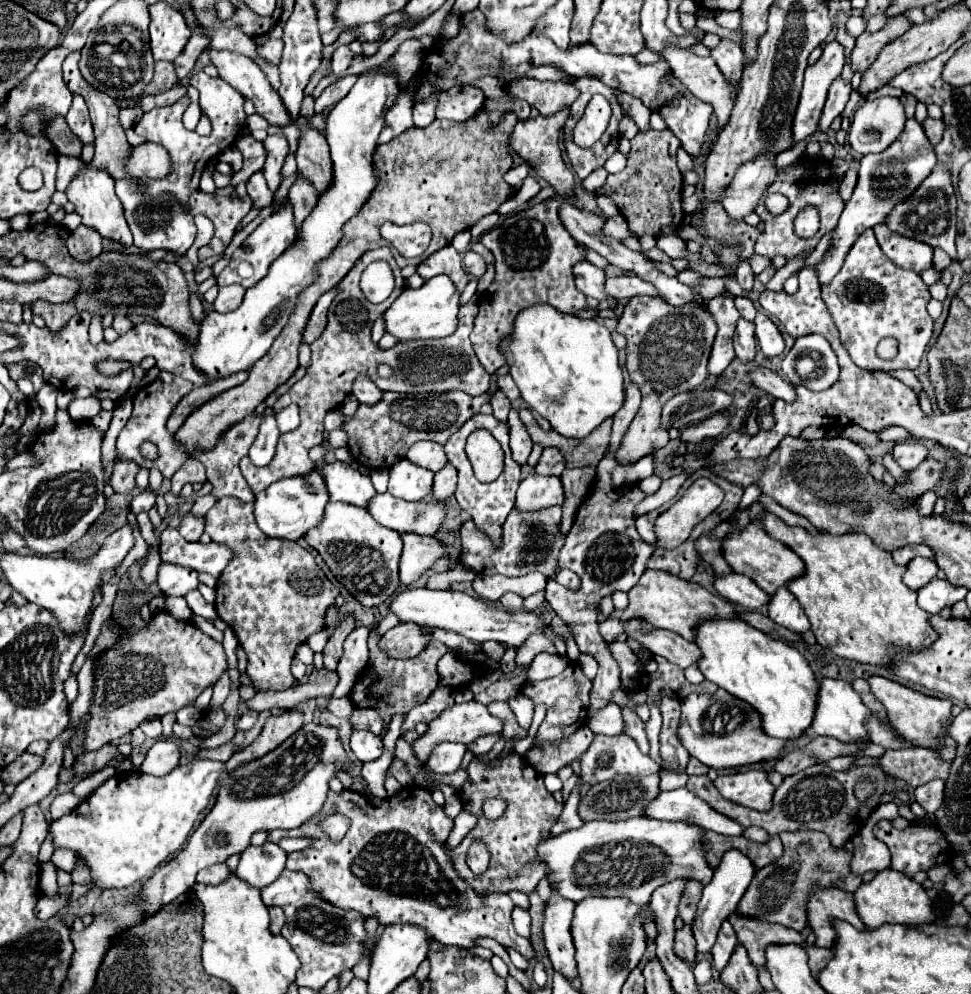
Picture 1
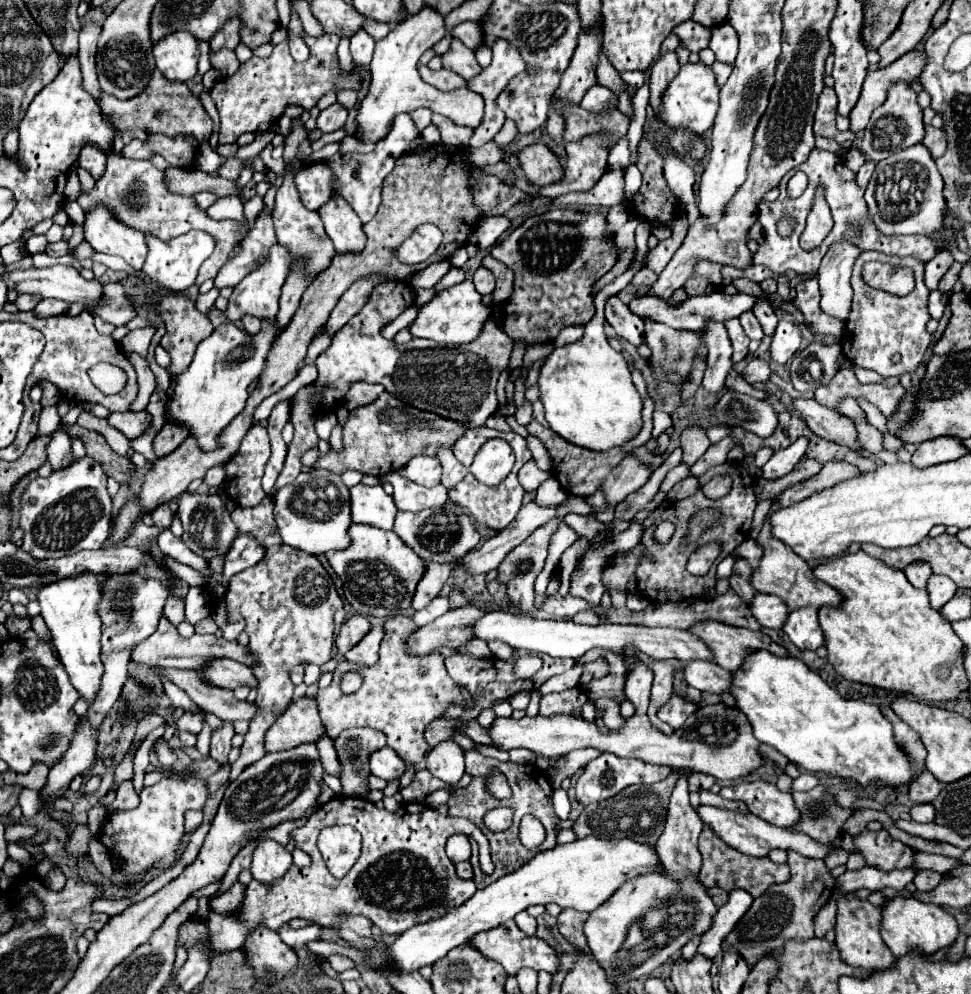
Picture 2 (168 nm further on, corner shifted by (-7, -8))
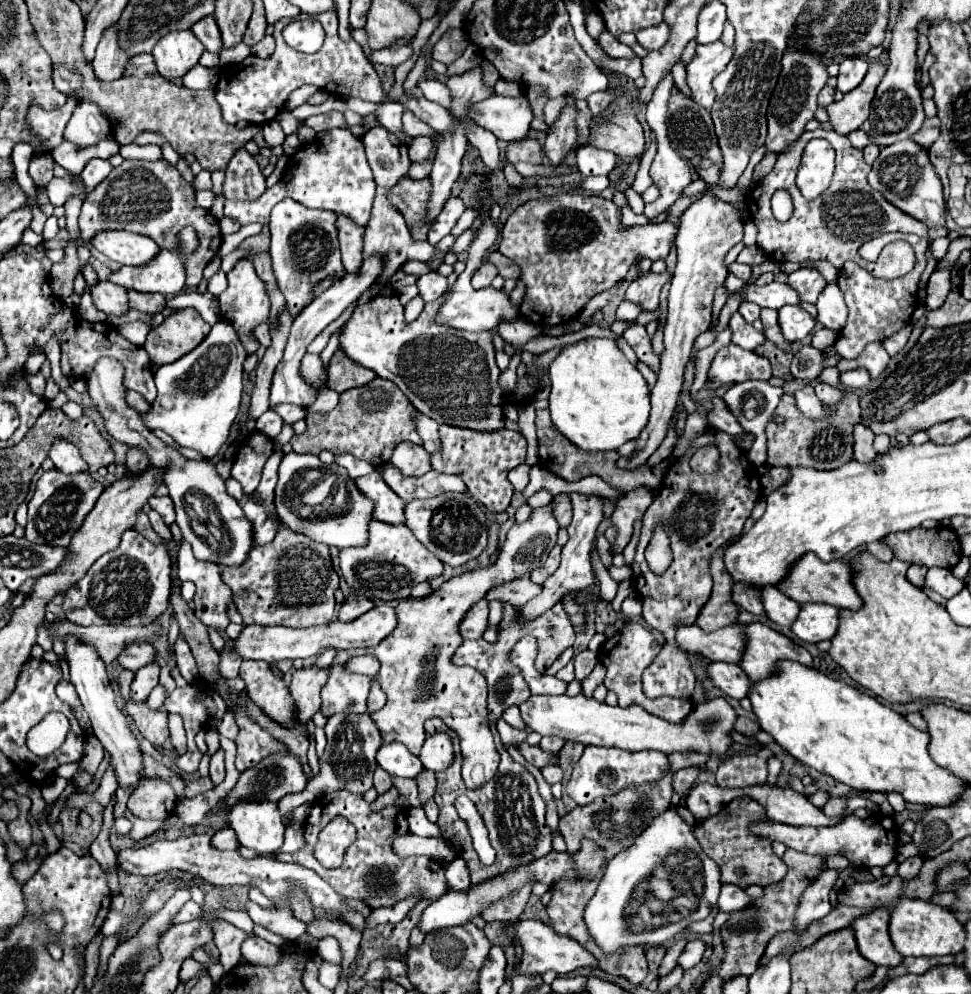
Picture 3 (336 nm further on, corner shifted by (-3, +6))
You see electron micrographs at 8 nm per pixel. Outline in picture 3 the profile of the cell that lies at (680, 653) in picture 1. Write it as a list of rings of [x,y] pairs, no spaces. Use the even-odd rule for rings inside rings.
[[[710,662],[708,674],[710,674],[710,680],[714,682],[714,686],[718,686],[726,696],[730,696],[734,700],[746,698],[754,684],[738,664]]]

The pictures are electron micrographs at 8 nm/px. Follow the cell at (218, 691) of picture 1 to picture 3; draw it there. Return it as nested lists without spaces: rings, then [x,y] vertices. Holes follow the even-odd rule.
[[[218,750],[210,760],[210,780],[214,786],[218,786],[224,780],[224,752]]]

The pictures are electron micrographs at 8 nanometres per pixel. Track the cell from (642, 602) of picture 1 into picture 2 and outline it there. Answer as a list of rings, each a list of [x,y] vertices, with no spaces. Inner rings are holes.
[[[718,620],[696,622],[688,628],[690,634],[698,636],[714,656],[714,662],[722,668],[734,672],[748,650],[768,650],[778,656],[786,656],[786,648],[772,642],[764,632],[752,632],[748,628],[736,628],[730,624],[722,624]]]

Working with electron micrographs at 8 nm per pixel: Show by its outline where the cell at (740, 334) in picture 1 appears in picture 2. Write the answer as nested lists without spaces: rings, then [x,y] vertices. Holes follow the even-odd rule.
[[[752,358],[752,360],[746,364],[744,372],[742,372],[742,378],[744,378],[748,384],[766,382],[768,376],[770,376],[770,366],[768,366],[768,362],[764,362],[764,360],[760,360],[760,358]]]

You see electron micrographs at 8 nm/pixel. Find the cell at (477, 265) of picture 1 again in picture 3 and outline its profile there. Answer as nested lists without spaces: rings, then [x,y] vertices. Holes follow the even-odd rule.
[[[484,262],[482,266],[480,266],[480,270],[472,276],[472,286],[476,288],[476,290],[480,290],[480,288],[486,288],[486,286],[490,286],[492,284],[492,280],[496,278],[496,266],[492,266],[490,262]]]

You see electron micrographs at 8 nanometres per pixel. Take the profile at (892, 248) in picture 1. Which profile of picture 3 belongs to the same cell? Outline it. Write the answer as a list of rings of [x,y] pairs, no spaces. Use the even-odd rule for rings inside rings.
[[[814,130],[804,132],[792,146],[788,146],[776,160],[776,166],[770,174],[766,174],[758,184],[754,184],[746,194],[746,204],[750,210],[752,222],[758,226],[758,246],[766,252],[766,256],[774,262],[798,262],[810,268],[814,262],[826,260],[834,268],[842,268],[846,260],[852,260],[852,254],[858,248],[886,232],[912,232],[918,236],[926,236],[926,224],[904,214],[900,208],[890,204],[880,192],[872,190],[868,184],[870,164],[864,162],[862,150],[854,148],[846,136],[836,134],[834,130]],[[812,138],[824,138],[836,150],[836,170],[830,182],[830,188],[824,190],[818,198],[806,200],[796,186],[796,172],[802,158],[802,150]],[[776,190],[786,190],[792,196],[794,212],[788,222],[778,222],[770,210],[770,200]]]

